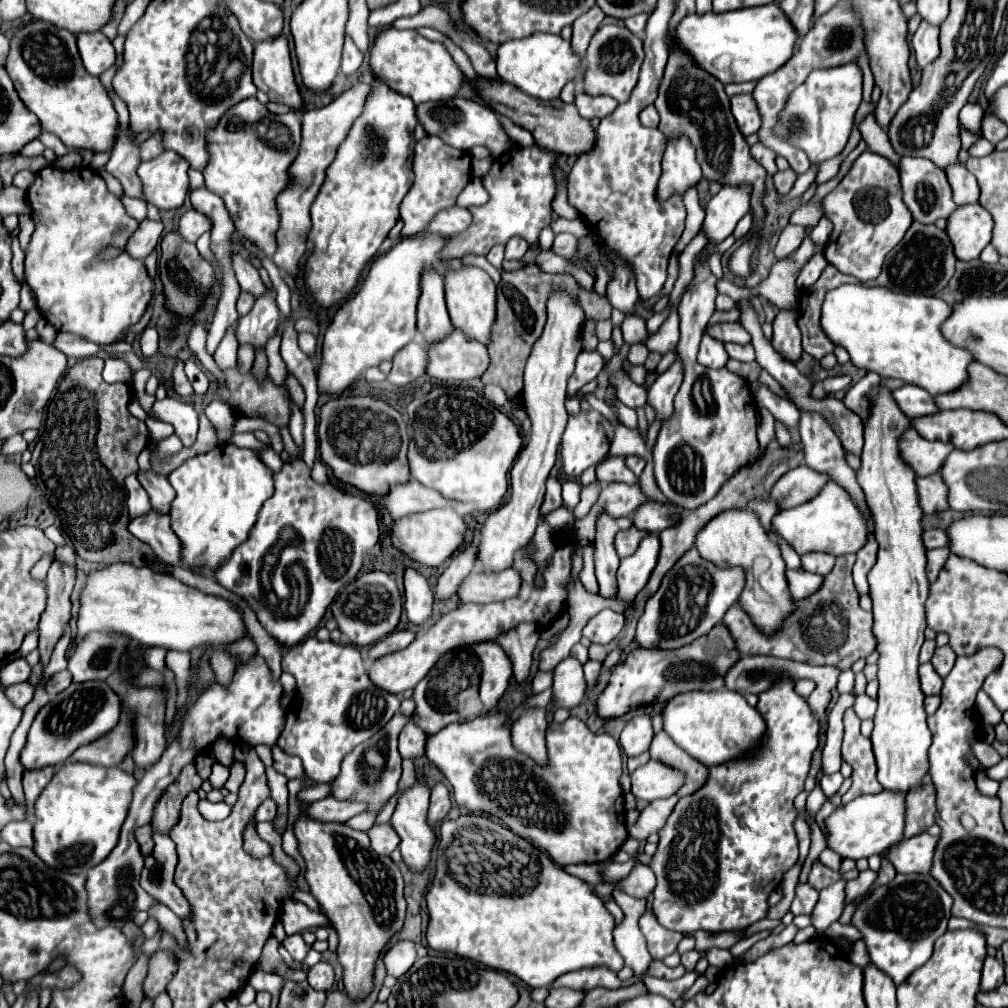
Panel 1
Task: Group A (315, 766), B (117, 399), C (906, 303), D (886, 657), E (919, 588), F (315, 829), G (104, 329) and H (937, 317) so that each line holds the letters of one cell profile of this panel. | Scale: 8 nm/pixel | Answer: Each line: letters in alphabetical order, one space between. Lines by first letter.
A
B
C H
D E
F
G

